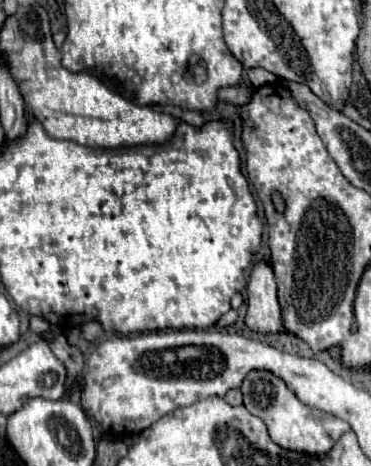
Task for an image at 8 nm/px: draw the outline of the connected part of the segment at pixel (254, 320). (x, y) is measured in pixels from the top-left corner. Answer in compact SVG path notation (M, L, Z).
M266 259L254 265L248 281L246 325L260 333L284 331L282 319L280 319L280 305L276 299L276 279Z

